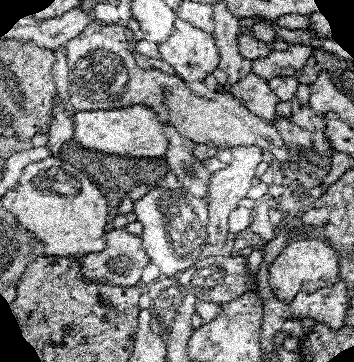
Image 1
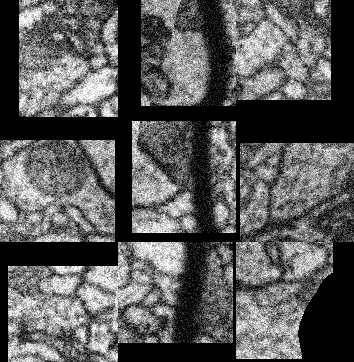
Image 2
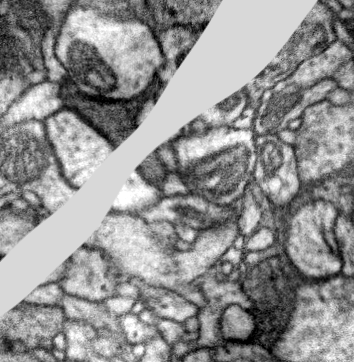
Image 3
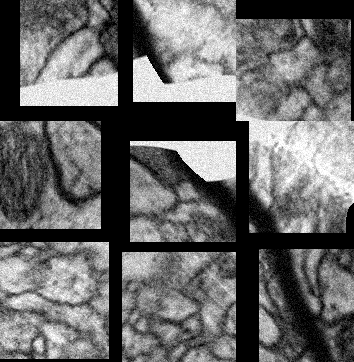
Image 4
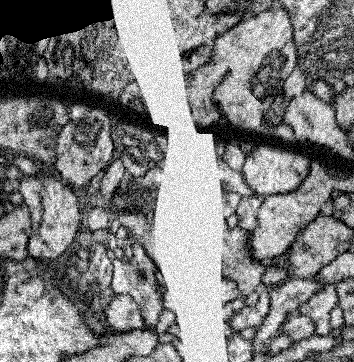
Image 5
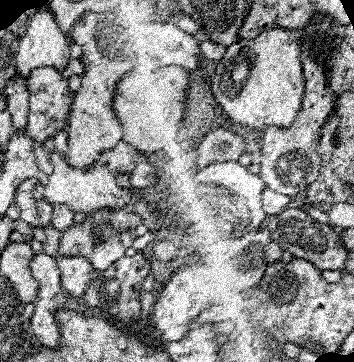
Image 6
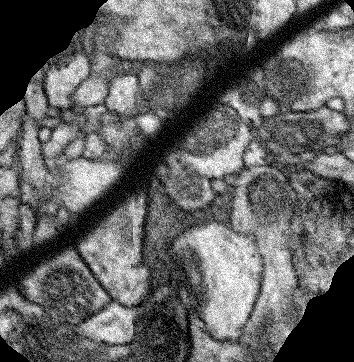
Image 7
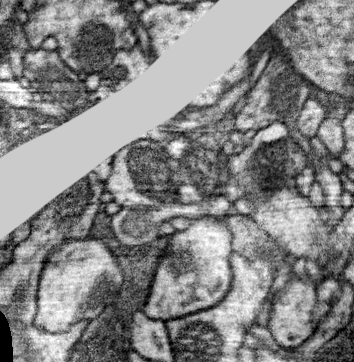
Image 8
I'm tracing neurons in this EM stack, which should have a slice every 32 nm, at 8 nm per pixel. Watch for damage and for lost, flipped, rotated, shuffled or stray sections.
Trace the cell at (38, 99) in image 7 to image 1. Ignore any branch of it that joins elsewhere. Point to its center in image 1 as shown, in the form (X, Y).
(292, 59)

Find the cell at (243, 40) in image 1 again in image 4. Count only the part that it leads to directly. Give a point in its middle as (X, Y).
(133, 345)

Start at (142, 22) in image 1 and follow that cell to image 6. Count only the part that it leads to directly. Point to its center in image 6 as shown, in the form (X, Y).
(42, 43)

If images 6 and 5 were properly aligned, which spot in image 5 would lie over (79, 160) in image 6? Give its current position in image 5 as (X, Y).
(265, 248)

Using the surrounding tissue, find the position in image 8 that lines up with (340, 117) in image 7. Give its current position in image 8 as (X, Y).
(38, 53)

